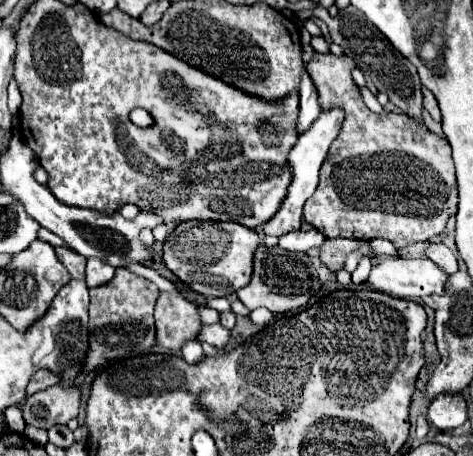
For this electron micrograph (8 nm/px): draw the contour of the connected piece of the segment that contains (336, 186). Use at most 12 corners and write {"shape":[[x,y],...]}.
{"shape":[[315,53],[343,107],[303,217],[325,237],[397,249],[457,211],[451,145],[373,113],[353,59]]}

